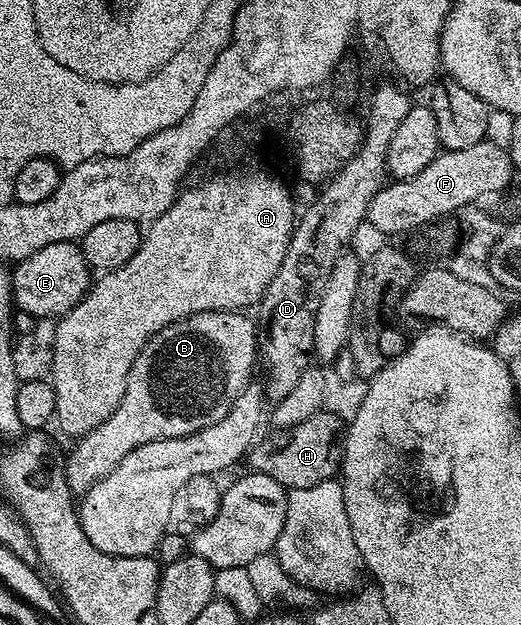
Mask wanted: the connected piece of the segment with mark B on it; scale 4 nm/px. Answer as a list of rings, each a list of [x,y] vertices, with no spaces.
[[[208,310],[192,314],[179,322],[172,322],[163,328],[135,356],[135,364],[131,364],[131,372],[127,376],[127,388],[123,392],[123,400],[119,400],[119,408],[99,428],[80,435],[76,439],[77,447],[73,455],[65,458],[65,475],[69,491],[75,496],[83,496],[103,476],[107,476],[130,454],[148,442],[160,438],[178,438],[199,432],[227,416],[231,412],[231,404],[250,385],[253,374],[253,361],[259,358],[259,330],[244,313],[235,310]]]

